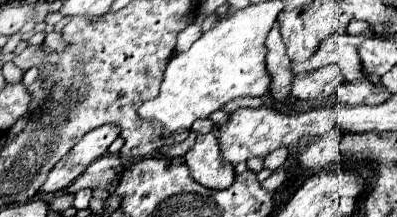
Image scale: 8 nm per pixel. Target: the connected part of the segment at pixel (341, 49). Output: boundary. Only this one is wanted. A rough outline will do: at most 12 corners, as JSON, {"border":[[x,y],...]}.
{"border":[[329,35],[315,55],[303,63],[291,63],[293,73],[339,65],[345,81],[379,77],[363,75],[357,47],[371,37]]}

